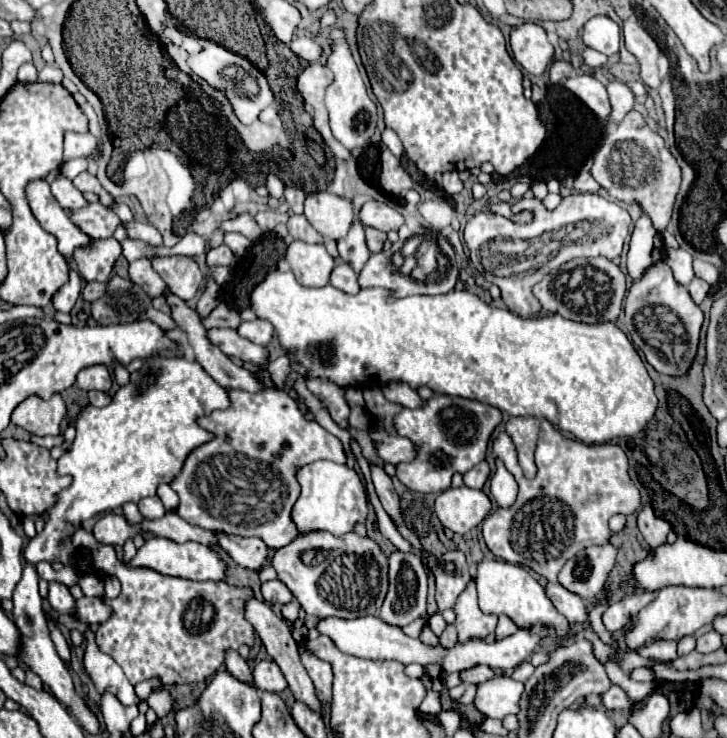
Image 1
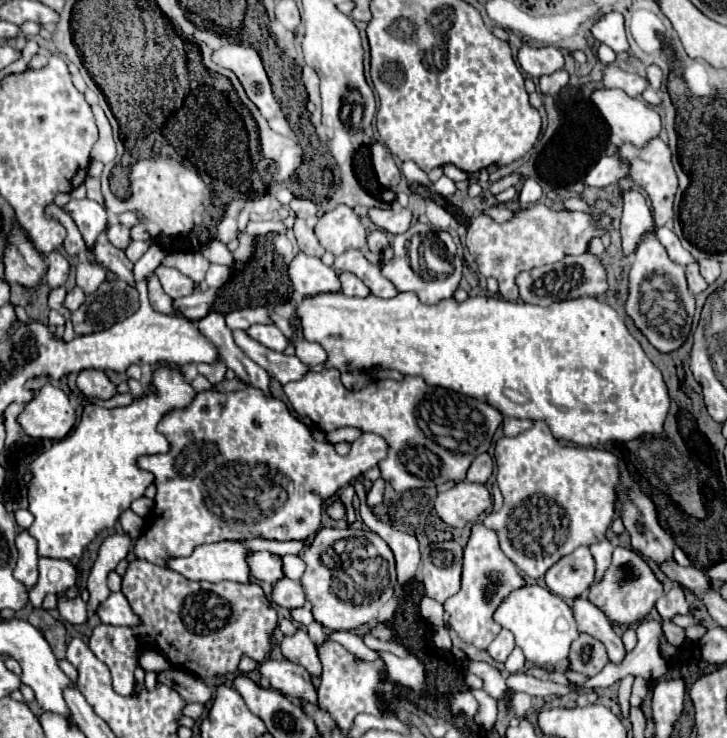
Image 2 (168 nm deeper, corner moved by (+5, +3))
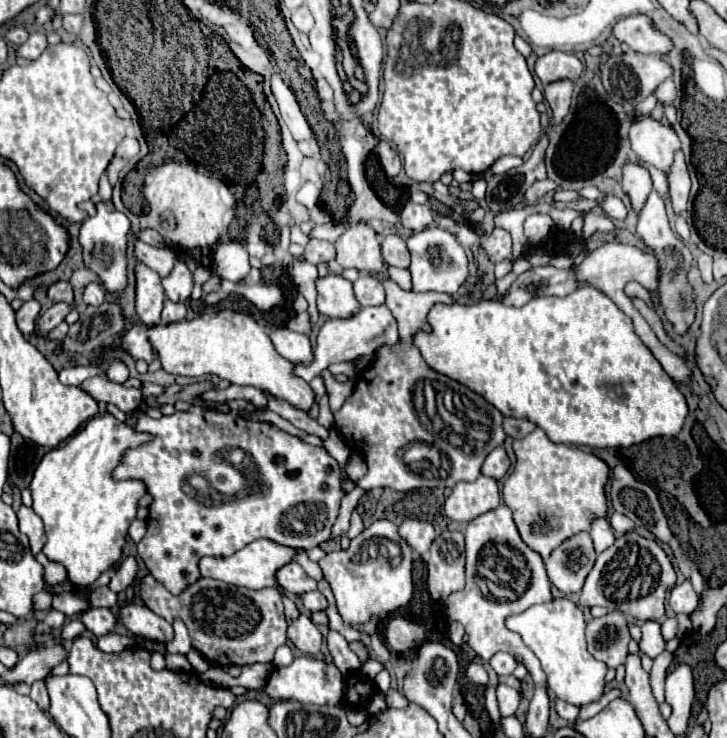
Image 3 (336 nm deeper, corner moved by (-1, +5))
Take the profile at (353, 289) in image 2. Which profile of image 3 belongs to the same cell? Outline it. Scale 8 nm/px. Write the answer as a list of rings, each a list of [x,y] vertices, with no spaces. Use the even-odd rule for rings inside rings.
[[[362,274],[354,282],[354,294],[360,306],[378,306],[378,304],[384,304],[384,298],[386,298],[380,280],[372,274]]]

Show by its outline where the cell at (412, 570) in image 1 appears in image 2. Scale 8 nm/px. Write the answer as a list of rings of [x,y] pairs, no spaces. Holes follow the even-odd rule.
[[[360,504],[360,516],[364,520],[364,524],[376,532],[394,552],[396,556],[396,570],[398,570],[398,582],[400,582],[400,588],[398,588],[398,594],[404,596],[406,594],[406,582],[410,582],[414,578],[414,572],[416,572],[416,566],[420,564],[420,544],[418,544],[418,538],[414,534],[408,534],[408,532],[402,532],[402,530],[396,530],[388,524],[382,524],[378,518],[374,518],[372,510],[368,508],[368,504]]]

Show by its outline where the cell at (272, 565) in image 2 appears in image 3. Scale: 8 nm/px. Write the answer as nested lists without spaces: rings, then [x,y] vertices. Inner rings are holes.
[[[294,560],[276,570],[276,582],[284,590],[288,590],[292,594],[298,594],[298,596],[308,592],[308,590],[316,590],[316,582],[312,578],[308,578],[304,568]]]

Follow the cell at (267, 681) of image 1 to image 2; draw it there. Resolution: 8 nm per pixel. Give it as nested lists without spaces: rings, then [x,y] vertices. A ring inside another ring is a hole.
[[[266,660],[260,664],[260,674],[270,680],[270,686],[278,692],[282,692],[288,698],[306,700],[310,704],[318,704],[316,700],[316,688],[312,684],[310,674],[290,660]]]

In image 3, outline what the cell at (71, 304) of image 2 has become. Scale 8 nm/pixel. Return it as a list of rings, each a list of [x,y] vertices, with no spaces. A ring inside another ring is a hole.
[[[56,302],[56,304],[52,304],[52,306],[50,306],[48,310],[44,310],[44,314],[36,320],[36,328],[38,328],[42,334],[46,334],[46,332],[52,330],[54,326],[58,326],[72,308],[74,308],[74,304],[68,304],[68,302]]]

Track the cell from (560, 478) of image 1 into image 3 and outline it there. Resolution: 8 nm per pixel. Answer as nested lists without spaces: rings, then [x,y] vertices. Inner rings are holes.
[[[536,428],[524,438],[514,440],[516,466],[504,480],[504,502],[514,514],[516,528],[526,546],[546,560],[568,538],[588,532],[596,518],[606,518],[608,498],[606,482],[610,466],[576,446],[552,442],[542,428]]]

